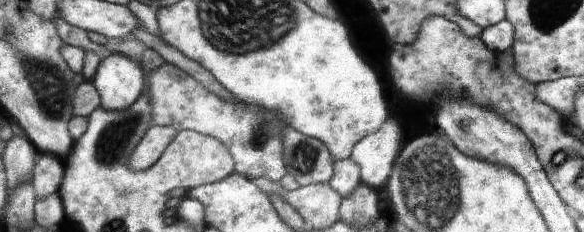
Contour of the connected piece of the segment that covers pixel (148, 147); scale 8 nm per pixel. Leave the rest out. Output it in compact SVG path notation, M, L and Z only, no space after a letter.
M155 125L146 130L145 136L138 142L134 152L129 154L129 166L133 170L149 169L177 136L176 128L165 125Z

